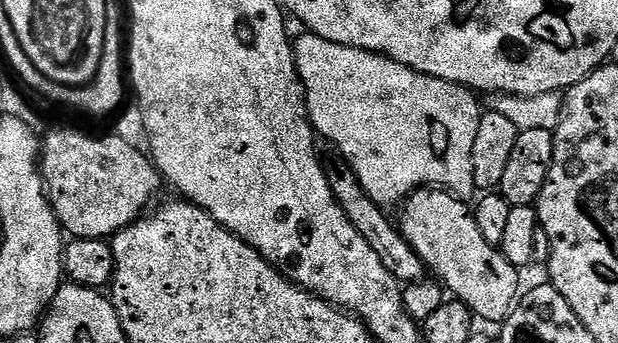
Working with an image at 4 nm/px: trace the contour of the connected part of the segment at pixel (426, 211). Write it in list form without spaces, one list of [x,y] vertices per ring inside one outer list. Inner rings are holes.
[[[422,188],[416,190],[405,199],[400,207],[399,229],[401,235],[411,244],[411,248],[425,261],[428,273],[439,279],[442,287],[456,301],[464,303],[478,319],[485,322],[504,323],[509,313],[519,301],[522,293],[521,278],[518,267],[512,266],[498,247],[483,240],[483,232],[479,232],[479,224],[464,201],[456,194],[440,188]]]

